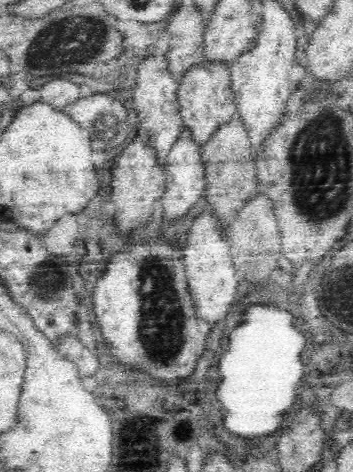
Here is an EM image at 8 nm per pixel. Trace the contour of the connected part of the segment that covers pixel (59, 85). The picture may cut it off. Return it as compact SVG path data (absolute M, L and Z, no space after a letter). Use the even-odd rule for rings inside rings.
M57 77L42 85L41 102L58 112L64 112L64 108L79 100L80 92L79 82Z

